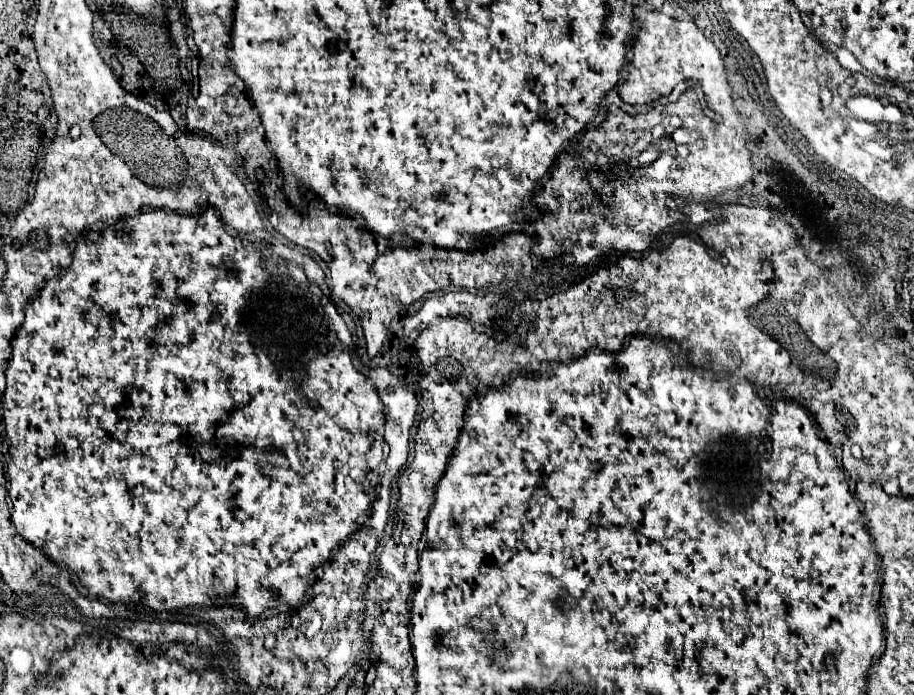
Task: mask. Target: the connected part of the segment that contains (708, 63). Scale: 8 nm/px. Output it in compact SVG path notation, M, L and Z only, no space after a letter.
M666 2L662 12L646 12L642 20L642 30L638 32L632 48L634 58L630 62L630 74L622 88L618 88L620 98L626 104L650 104L660 96L668 96L678 82L694 80L694 76L704 74L706 84L700 82L706 100L728 100L732 88L718 48L710 38L706 38L696 22L686 14L682 6L668 6Z

